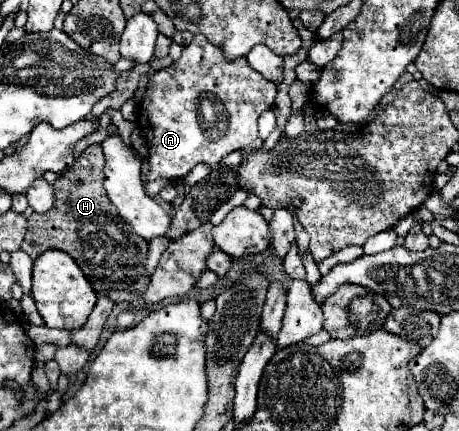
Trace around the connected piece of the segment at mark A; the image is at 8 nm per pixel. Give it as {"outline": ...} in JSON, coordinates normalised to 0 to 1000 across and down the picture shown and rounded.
{"outline":[[[425,79],[420,97],[416,97],[416,102],[407,102],[407,107],[399,111],[399,125],[394,125],[394,135],[390,135],[386,144],[377,144],[368,158],[355,158],[355,162],[346,162],[346,167],[338,167],[338,172],[329,176],[325,200],[320,200],[320,213],[316,213],[312,232],[303,237],[298,292],[303,292],[303,302],[316,311],[320,334],[325,334],[325,408],[320,408],[320,413],[325,413],[325,418],[342,418],[342,413],[390,418],[390,413],[403,413],[403,408],[416,399],[416,390],[420,390],[420,385],[429,385],[429,381],[473,385],[473,381],[477,381],[477,371],[481,371],[481,367],[490,367],[495,357],[503,357],[503,353],[512,353],[512,348],[538,348],[538,343],[547,343],[547,339],[556,334],[556,325],[564,320],[564,316],[560,316],[560,274],[569,269],[569,260],[577,260],[577,255],[595,251],[599,223],[603,223],[603,200],[599,200],[595,190],[577,186],[564,167],[556,167],[556,162],[538,148],[538,135],[521,135],[521,139],[499,144],[499,139],[490,139],[490,135],[486,135],[486,121],[481,121],[473,107],[464,107],[464,102],[460,102],[447,84]]]}

